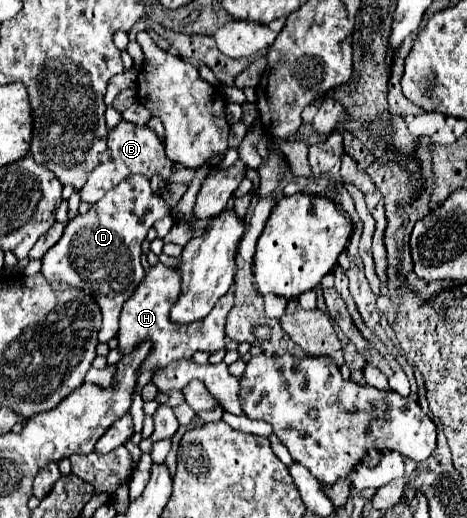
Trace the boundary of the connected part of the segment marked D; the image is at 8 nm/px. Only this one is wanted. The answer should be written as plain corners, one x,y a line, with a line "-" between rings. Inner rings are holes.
126,177
100,201
96,201
88,213
76,215
66,225
60,241
42,257
42,275
48,281
68,283
94,297
102,311
102,329
98,333
102,343
116,337
122,305
130,299
146,275
140,263
140,245
152,223
166,215
170,215
166,199
150,189
150,181
146,177

